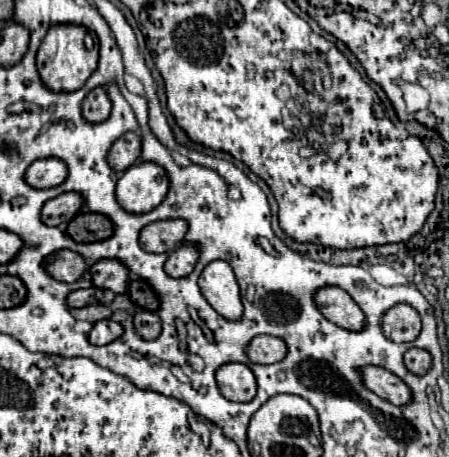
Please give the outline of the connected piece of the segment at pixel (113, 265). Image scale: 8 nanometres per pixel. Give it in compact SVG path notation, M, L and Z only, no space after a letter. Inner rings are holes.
M101 259L89 269L91 281L99 289L111 289L113 293L125 293L129 269L115 259Z

